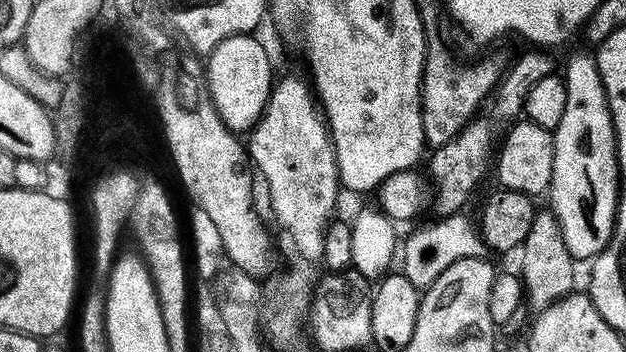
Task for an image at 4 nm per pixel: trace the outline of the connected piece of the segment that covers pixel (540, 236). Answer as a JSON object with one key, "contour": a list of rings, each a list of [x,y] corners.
{"contour":[[[544,208],[536,211],[532,229],[526,235],[526,240],[521,249],[521,268],[519,270],[524,285],[524,295],[532,311],[540,312],[549,307],[554,301],[567,296],[576,284],[576,263],[570,250],[565,244],[564,235],[561,233],[560,223],[557,222],[555,213]]]}

